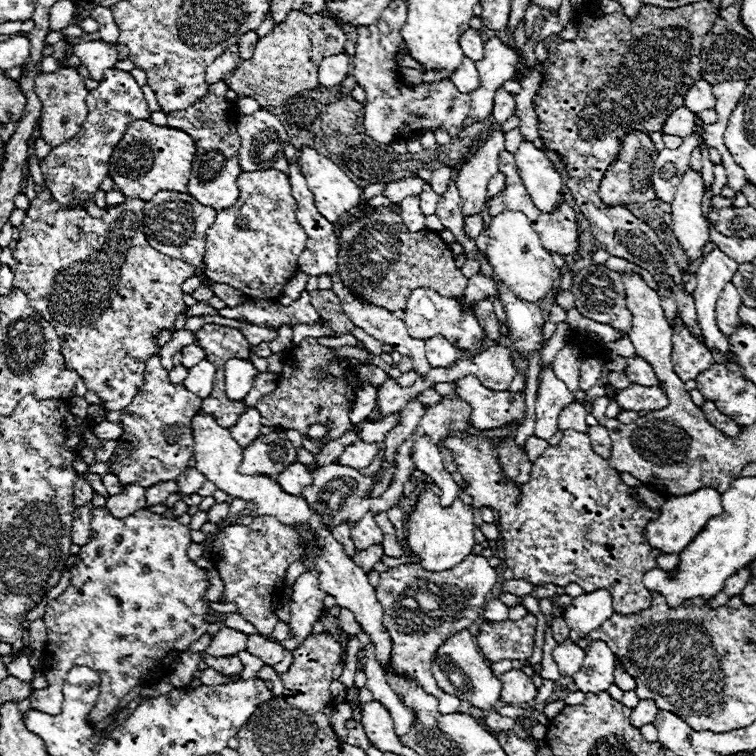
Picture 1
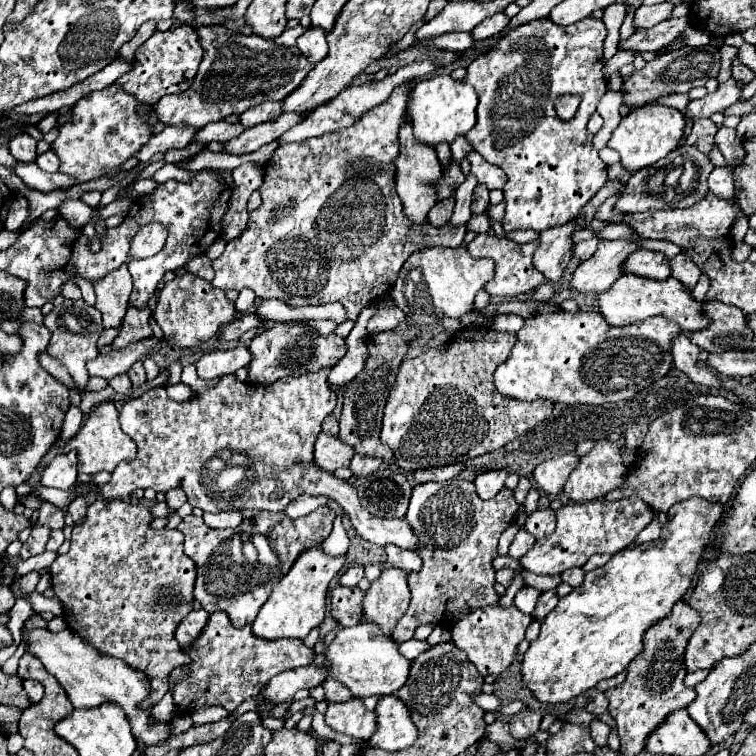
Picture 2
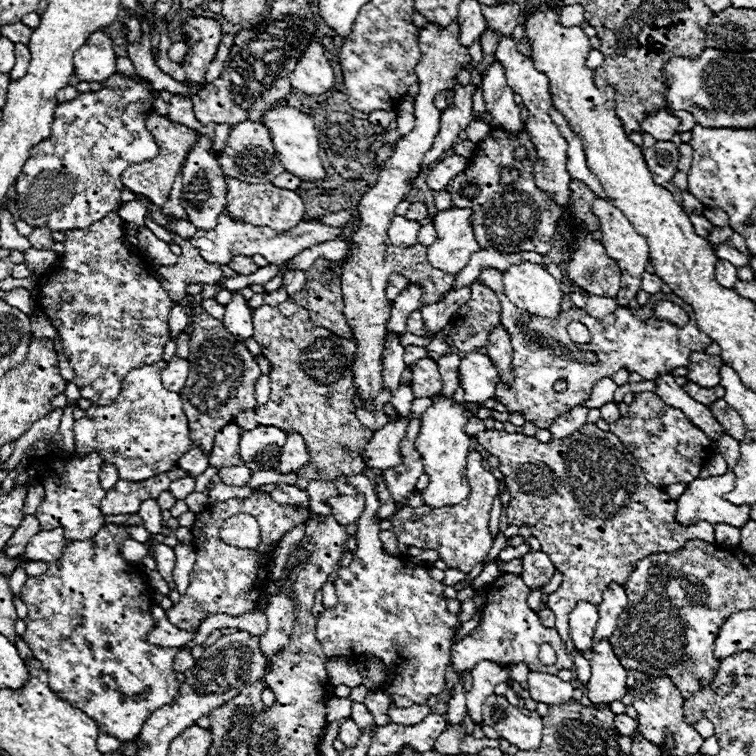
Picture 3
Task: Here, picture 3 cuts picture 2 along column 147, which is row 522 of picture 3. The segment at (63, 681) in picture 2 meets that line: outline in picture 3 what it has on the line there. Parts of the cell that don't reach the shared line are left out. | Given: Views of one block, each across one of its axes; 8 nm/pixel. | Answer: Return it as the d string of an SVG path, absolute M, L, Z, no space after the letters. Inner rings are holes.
M732 468L724 476L694 480L692 484L688 484L688 488L684 490L684 494L676 500L678 502L676 522L684 524L684 526L690 526L690 524L696 524L700 520L706 520L710 524L728 524L728 526L734 526L734 528L742 528L750 520L750 506L736 506L736 504L724 500L722 496L726 492L730 492L732 488L734 488Z

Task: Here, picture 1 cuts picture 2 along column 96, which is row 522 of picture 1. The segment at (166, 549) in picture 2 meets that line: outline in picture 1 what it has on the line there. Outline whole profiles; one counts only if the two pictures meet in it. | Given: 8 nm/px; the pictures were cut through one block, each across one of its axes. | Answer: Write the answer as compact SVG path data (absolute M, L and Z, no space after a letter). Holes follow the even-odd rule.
M564 430L560 444L548 446L544 454L532 462L530 480L522 486L502 476L502 468L498 464L498 450L482 434L458 432L440 440L440 446L452 452L458 472L468 484L464 492L472 496L472 506L492 506L498 510L498 526L504 540L506 566L514 572L516 578L522 578L534 586L566 586L570 582L576 582L584 588L584 592L604 588L612 594L614 610L620 614L634 614L650 606L652 598L642 584L642 576L650 568L658 568L656 558L662 552L652 548L648 540L644 540L644 528L660 514L660 510L646 508L644 502L632 498L630 486L626 486L620 474L612 470L608 462L592 450L590 440L584 432Z

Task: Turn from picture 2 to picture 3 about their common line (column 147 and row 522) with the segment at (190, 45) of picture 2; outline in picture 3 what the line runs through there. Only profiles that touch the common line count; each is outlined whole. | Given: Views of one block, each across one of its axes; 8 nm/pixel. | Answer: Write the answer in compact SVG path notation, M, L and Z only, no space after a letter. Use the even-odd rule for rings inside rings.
M72 454L70 458L50 458L50 472L46 472L40 480L46 486L46 498L36 512L42 530L62 526L66 540L86 540L96 536L96 532L104 526L100 500L106 496L106 490L98 480L102 464L104 462L98 454L88 454L86 458L80 458L78 454Z

